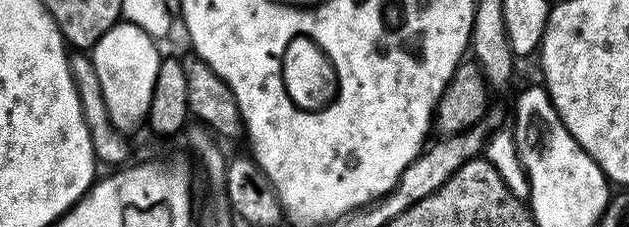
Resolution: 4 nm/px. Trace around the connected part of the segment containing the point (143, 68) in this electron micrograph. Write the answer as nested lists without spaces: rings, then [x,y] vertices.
[[[117,22],[90,49],[89,55],[101,78],[101,94],[105,94],[105,106],[111,121],[117,126],[139,124],[147,120],[151,108],[151,95],[159,73],[160,53],[155,53],[153,41],[145,30],[126,22]]]

